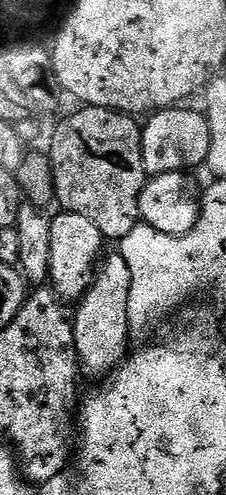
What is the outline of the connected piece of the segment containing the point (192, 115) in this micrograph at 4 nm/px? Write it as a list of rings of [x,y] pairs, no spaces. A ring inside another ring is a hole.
[[[191,106],[162,108],[146,117],[147,125],[141,131],[141,162],[145,162],[148,177],[174,172],[190,173],[190,168],[202,169],[209,158],[209,122],[202,111],[194,112]]]

